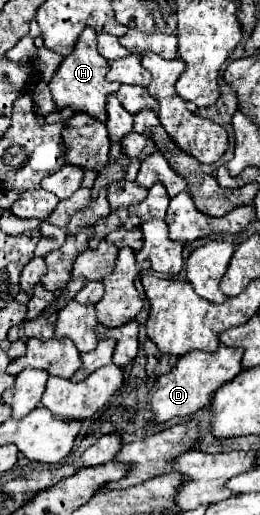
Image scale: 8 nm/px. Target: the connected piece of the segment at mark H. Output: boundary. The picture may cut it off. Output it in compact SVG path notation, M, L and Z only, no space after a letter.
M85 28L77 40L73 52L63 58L57 74L49 82L51 98L57 104L57 108L71 108L75 112L83 112L83 114L89 114L89 116L105 122L107 120L105 100L109 94L115 94L121 86L117 82L107 82L107 78L105 78L107 70L109 70L109 62L97 52L97 32Z

